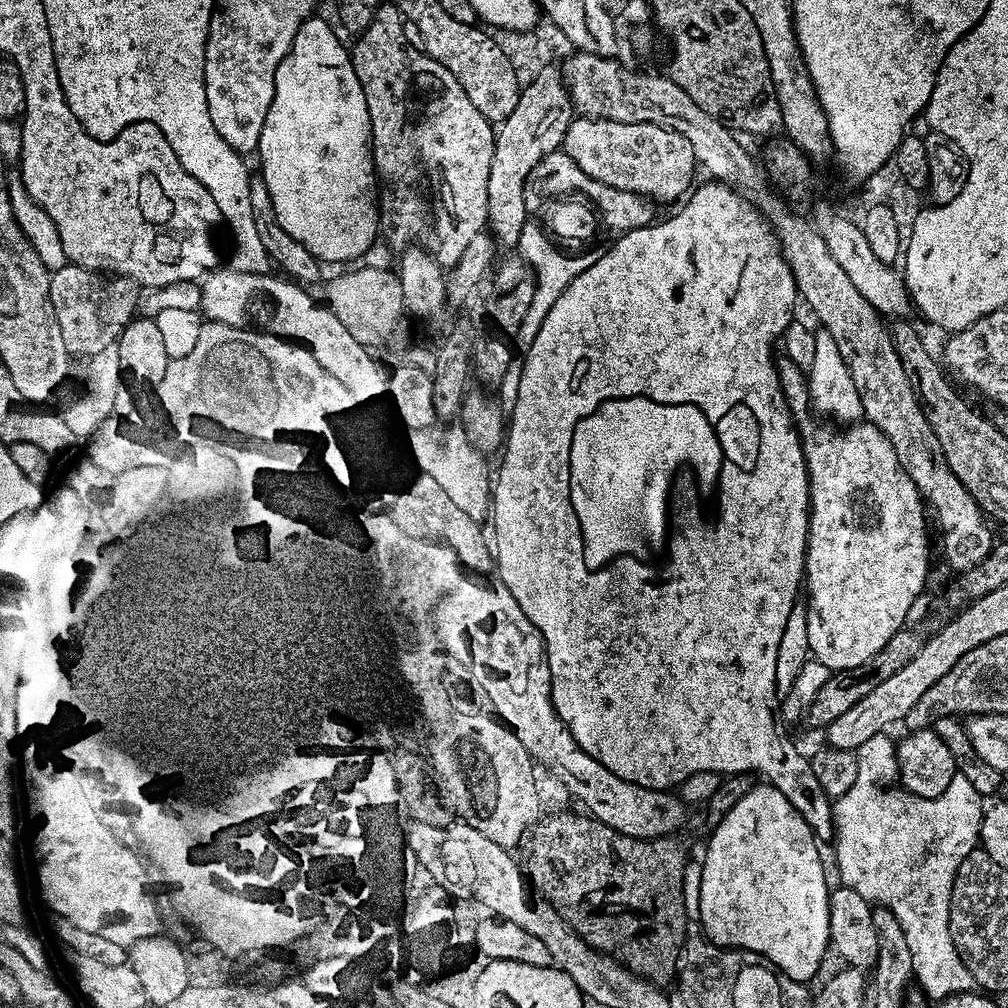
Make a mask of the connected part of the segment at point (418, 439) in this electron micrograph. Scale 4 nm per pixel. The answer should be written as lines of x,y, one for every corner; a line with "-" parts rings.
433,426
430,428
414,428
407,433
408,448
412,451
412,460
417,464
420,472
430,474
442,485
443,492
451,498
454,506
462,509
466,518
477,522
489,519
492,510
493,473
488,472
485,453
472,445
470,438
466,438
463,427

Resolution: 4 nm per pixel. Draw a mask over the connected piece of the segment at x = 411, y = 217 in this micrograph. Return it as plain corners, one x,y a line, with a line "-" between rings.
384,2
374,14
366,31
359,33
357,40
360,41
357,42
356,49
353,47
350,52
352,65
360,79
362,90
366,94
368,121
372,127
372,163
378,177
378,228
382,236
388,239
389,246
396,248
395,250
419,246
426,249
439,264
451,266
458,263
462,254
466,254
466,246
470,246
470,242
474,242
474,234
485,231
488,223
487,183
490,182
490,162
494,162
496,133
493,121
487,120
478,110
478,106
474,106
474,102
470,102
470,98
466,98
466,90
462,90
458,78
454,78
454,74
450,74
450,70
446,70
446,66
442,66
442,62
438,62
433,56
428,55
415,43
412,45
408,41
408,36
410,37
410,32
406,27
404,15
396,9
395,3

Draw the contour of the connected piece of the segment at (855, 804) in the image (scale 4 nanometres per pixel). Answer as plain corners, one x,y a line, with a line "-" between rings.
888,734
875,736
859,748
858,778
854,786
835,801
834,840
837,843
836,864
840,867
839,883
850,890
858,890
858,894
873,905
888,907
894,912
913,955
915,983
920,983
929,1001
939,1002
977,987
954,946
950,910
958,866
962,866
966,854
978,847
980,821
984,818
986,804
970,780
959,772
938,799
918,798
905,792
898,786
900,766
896,761
896,744
890,737

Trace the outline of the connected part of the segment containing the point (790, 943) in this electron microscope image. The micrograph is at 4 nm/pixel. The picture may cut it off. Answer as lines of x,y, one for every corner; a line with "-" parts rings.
764,782
750,790
750,794
738,801
728,813
715,825
712,837
708,840
708,853
704,856
704,869
700,872
700,920
704,923
703,935
718,944
722,948
743,950
745,952
756,952
759,956
765,956
771,963
775,964
781,972
787,974
791,980
809,982
816,976
824,955
830,952
830,910
828,909
828,897
830,895
830,883
828,876
824,873
824,860
820,857
821,845
812,828
805,822
802,814
798,812
788,801
785,794
776,788
775,784

